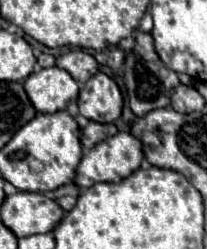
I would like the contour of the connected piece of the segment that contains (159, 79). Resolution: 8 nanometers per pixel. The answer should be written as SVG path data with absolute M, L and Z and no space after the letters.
M144 32L138 34L136 48L132 52L128 52L128 56L126 56L126 62L124 62L124 82L126 82L126 92L128 92L130 108L132 108L132 112L138 118L142 118L144 114L148 114L150 110L170 106L172 90L180 84L178 74L174 70L168 70L160 62L160 56L154 50L152 36L150 34L144 34Z

